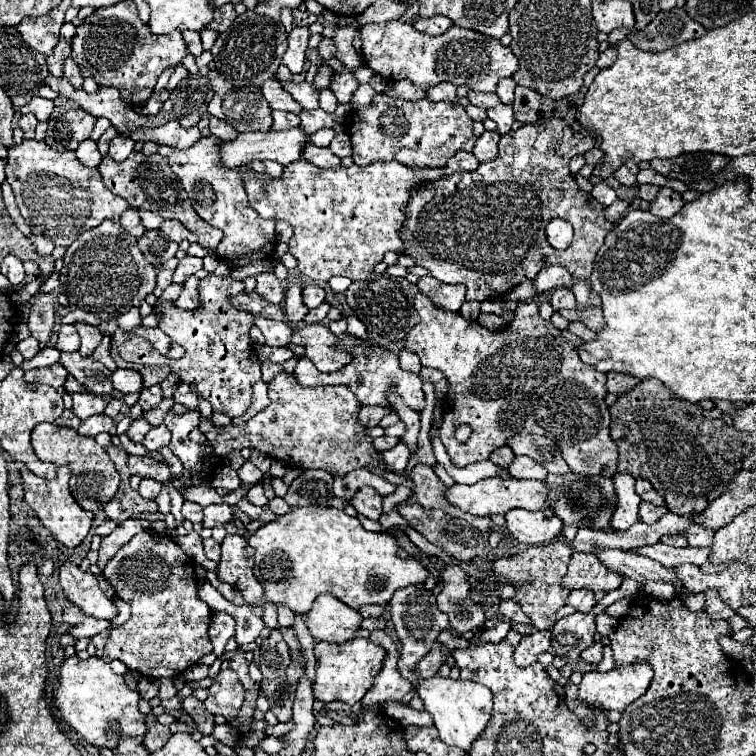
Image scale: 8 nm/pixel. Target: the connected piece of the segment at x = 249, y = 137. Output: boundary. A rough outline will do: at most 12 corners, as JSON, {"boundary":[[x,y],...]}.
{"boundary":[[246,132],[220,142],[226,168],[250,160],[298,160],[310,134]]}

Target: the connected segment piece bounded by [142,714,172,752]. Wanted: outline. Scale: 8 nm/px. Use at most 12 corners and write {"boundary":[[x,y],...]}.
{"boundary":[[152,714],[146,716],[144,746],[148,752],[162,748],[172,736]]}

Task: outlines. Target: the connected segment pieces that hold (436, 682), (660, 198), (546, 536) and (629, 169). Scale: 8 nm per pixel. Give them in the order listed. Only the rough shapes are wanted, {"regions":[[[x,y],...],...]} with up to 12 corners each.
{"regions":[[[432,676],[416,686],[440,738],[464,752],[492,714],[490,688]],[[664,186],[650,212],[672,218],[686,202],[678,192]],[[514,508],[506,528],[518,542],[542,546],[562,534],[550,510]],[[622,164],[614,178],[622,186],[636,186],[638,164]]]}

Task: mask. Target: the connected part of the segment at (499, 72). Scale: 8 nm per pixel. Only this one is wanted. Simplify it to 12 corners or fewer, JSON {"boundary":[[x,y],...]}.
{"boundary":[[362,26],[362,58],[386,80],[494,92],[518,58],[460,26],[442,36]]}

